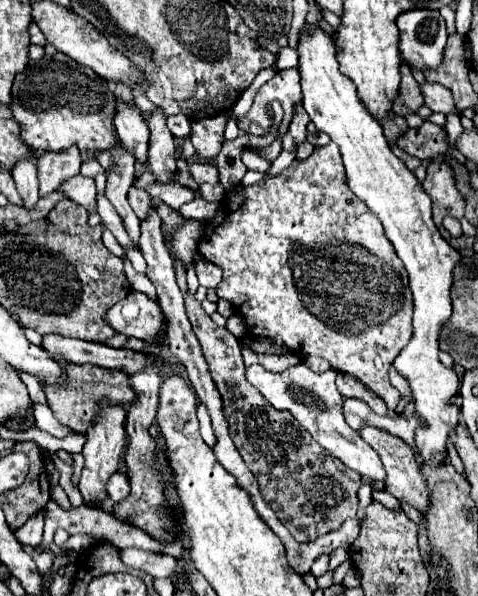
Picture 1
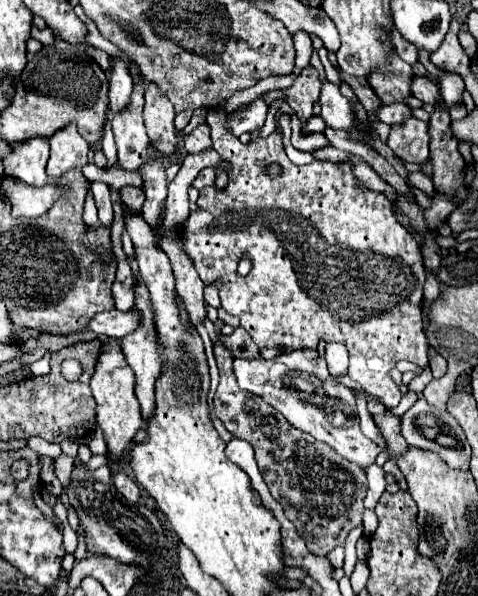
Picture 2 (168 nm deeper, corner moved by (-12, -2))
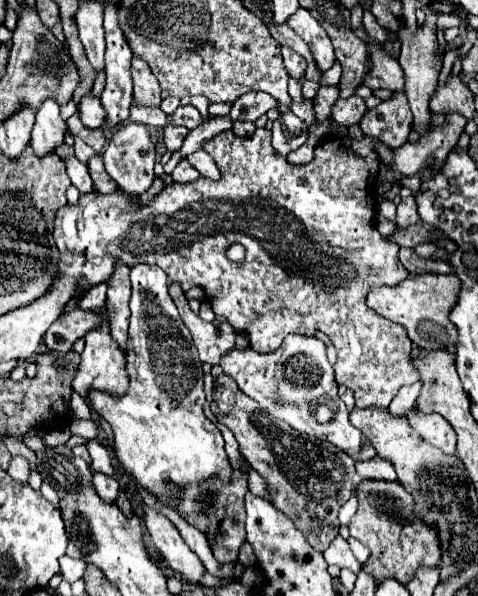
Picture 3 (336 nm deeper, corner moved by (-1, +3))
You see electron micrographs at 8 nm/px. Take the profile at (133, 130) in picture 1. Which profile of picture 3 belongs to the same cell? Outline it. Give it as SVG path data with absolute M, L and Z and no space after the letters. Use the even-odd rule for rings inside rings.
M89 1L79 7L77 15L79 39L91 65L97 71L105 69L105 29L103 29L103 9L97 1Z

